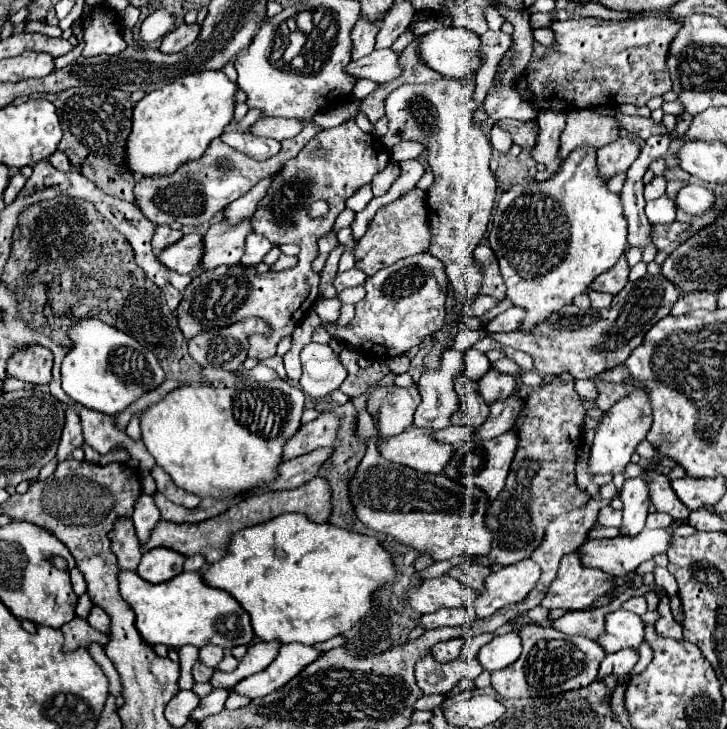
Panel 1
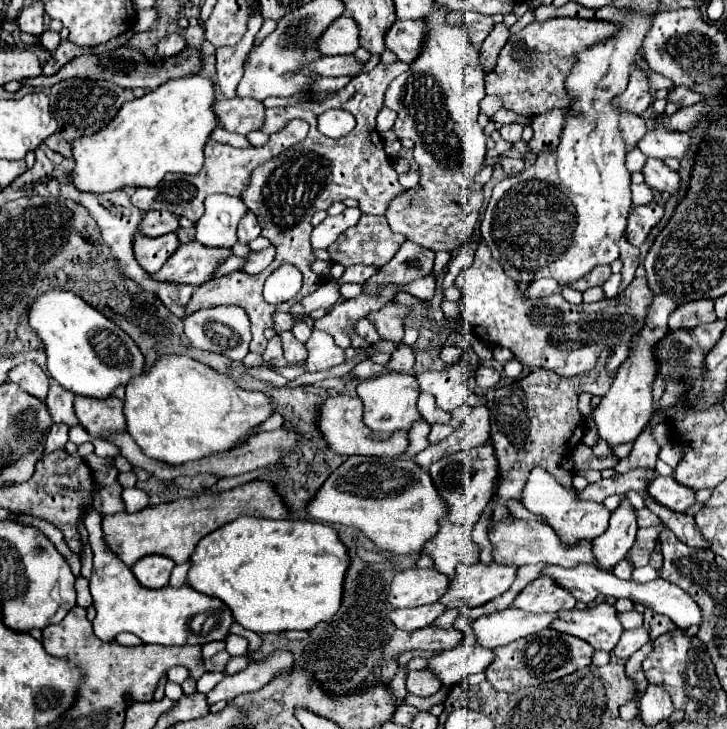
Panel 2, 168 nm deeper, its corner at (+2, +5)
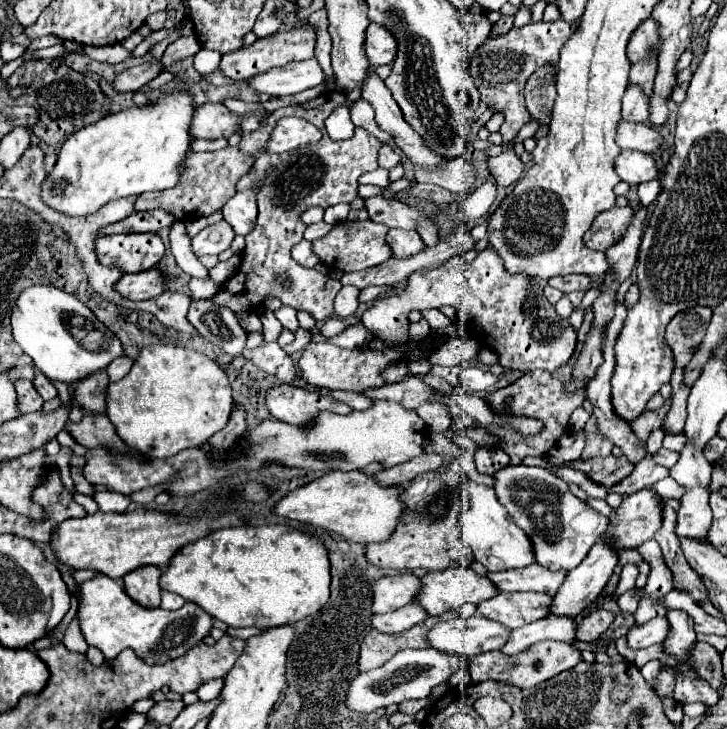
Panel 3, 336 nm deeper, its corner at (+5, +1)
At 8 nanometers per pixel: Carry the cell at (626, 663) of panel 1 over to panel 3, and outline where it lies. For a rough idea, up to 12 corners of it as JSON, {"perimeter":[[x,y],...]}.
{"perimeter":[[655,617],[631,627],[629,647],[649,647],[665,641],[669,621]]}

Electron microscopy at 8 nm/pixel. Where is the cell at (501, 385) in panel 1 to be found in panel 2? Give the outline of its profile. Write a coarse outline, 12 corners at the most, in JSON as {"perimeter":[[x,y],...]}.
{"perimeter":[[490,365],[474,371],[476,385],[494,389],[500,381],[500,371]]}

